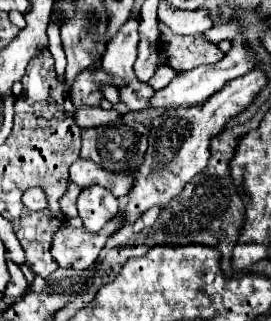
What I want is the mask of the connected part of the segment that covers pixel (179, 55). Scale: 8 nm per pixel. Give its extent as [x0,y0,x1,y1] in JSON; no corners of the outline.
[158,21,224,71]

